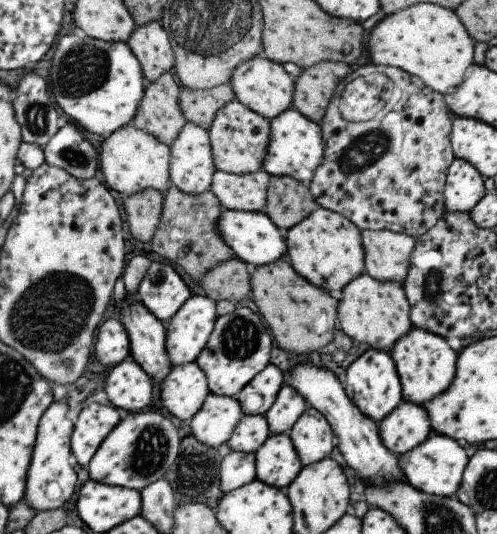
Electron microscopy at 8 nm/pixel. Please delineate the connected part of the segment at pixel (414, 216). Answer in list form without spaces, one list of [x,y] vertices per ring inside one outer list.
[[[368,64],[358,67],[350,72],[342,83],[353,82],[354,77],[372,71],[384,73],[394,83],[394,91],[398,95],[396,109],[386,113],[386,117],[380,121],[348,123],[340,117],[336,109],[336,95],[331,97],[319,125],[324,155],[320,167],[314,171],[312,181],[308,183],[309,191],[316,205],[346,217],[357,229],[389,230],[417,238],[433,227],[445,211],[443,201],[445,173],[454,159],[450,148],[453,116],[448,112],[443,96],[424,86],[424,83],[414,75],[408,75],[393,66]]]

